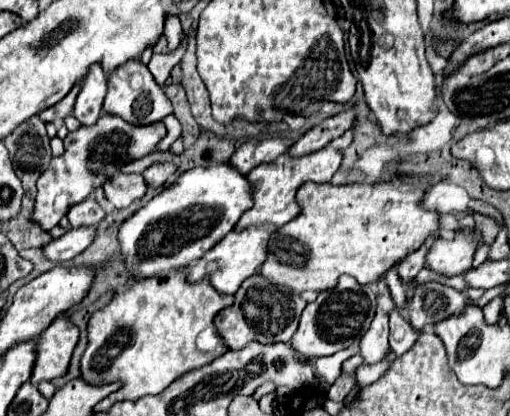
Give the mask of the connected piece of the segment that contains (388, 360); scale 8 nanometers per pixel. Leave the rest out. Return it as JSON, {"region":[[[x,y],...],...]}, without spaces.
{"region":[[[389,350],[387,352],[387,356],[381,360],[381,362],[377,362],[377,364],[361,364],[359,368],[357,368],[357,372],[355,372],[355,376],[357,376],[357,380],[359,380],[359,384],[361,386],[369,386],[371,382],[375,382],[375,380],[379,380],[379,376],[393,364],[393,360],[395,360],[397,356]]]}

